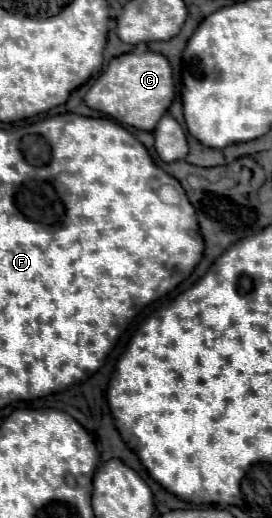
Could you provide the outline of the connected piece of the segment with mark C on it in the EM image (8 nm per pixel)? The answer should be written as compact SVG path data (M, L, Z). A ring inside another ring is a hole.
M138 44L128 53L113 58L107 70L95 80L85 94L85 104L93 110L109 114L119 124L133 126L137 130L153 130L157 120L167 112L173 100L171 66L165 56L149 50L146 44Z

